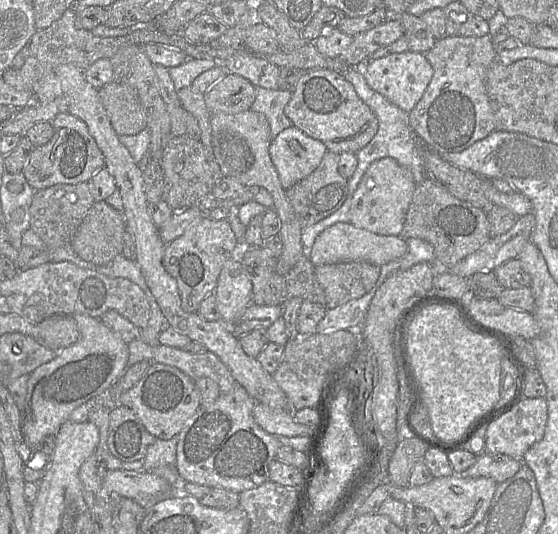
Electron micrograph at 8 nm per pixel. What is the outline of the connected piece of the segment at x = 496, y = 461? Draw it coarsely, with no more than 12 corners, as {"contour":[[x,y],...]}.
{"contour":[[484,452],[465,471],[471,478],[500,484],[513,477],[522,460]]}

